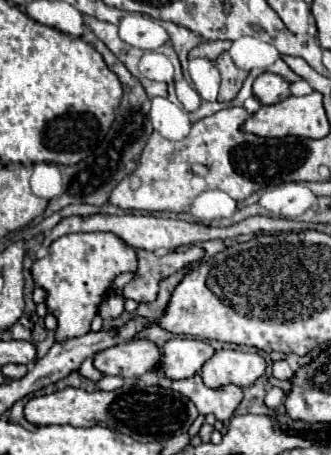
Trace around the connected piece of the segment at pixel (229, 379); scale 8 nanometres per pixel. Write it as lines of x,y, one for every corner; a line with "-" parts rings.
222,349
202,367
202,379
212,389
222,389
226,385
250,387
266,371
266,361
260,353

